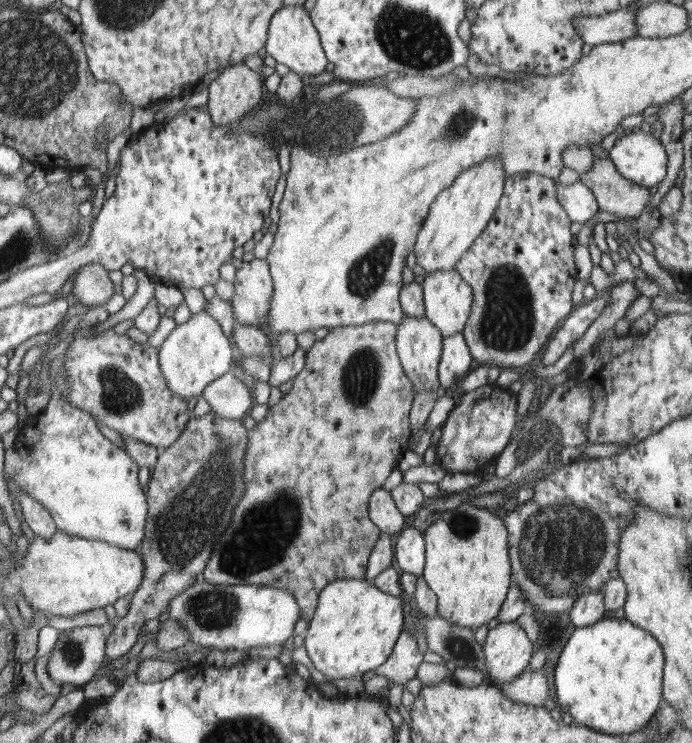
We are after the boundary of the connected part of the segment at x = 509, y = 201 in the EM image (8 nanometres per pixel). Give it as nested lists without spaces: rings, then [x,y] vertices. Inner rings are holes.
[[[516,174],[514,177],[506,178],[503,192],[489,224],[484,227],[480,236],[474,240],[473,246],[470,246],[464,252],[464,256],[462,256],[458,265],[454,266],[454,269],[473,287],[472,313],[465,330],[462,330],[462,332],[474,362],[500,368],[510,367],[521,370],[524,367],[528,368],[534,362],[534,358],[544,352],[542,346],[548,342],[548,336],[552,334],[552,330],[558,326],[558,322],[562,322],[566,316],[570,315],[570,310],[572,310],[572,288],[574,288],[578,270],[576,270],[576,262],[574,262],[574,240],[572,240],[572,234],[570,234],[570,218],[566,210],[562,208],[562,204],[558,202],[558,194],[556,194],[557,189],[554,186],[554,182],[550,178],[539,176],[538,174]]]

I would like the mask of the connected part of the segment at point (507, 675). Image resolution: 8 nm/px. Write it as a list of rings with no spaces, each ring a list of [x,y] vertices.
[[[517,621],[502,622],[490,629],[483,648],[489,681],[498,684],[516,680],[532,658],[532,644]]]

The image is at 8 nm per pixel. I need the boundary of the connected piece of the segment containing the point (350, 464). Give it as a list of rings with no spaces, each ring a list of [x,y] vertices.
[[[373,321],[362,326],[342,326],[329,329],[327,335],[316,338],[314,345],[307,351],[306,364],[302,372],[293,379],[291,390],[280,401],[270,407],[265,419],[250,430],[249,446],[245,449],[244,478],[245,494],[234,510],[233,522],[225,531],[213,550],[204,570],[205,582],[216,585],[262,585],[274,588],[286,588],[297,598],[302,618],[310,620],[317,610],[321,591],[332,582],[340,580],[363,580],[369,565],[374,544],[380,537],[380,528],[368,520],[368,498],[376,488],[382,488],[384,480],[396,466],[396,460],[408,446],[410,438],[410,409],[416,397],[414,384],[406,376],[405,368],[396,354],[396,324],[385,321]]]

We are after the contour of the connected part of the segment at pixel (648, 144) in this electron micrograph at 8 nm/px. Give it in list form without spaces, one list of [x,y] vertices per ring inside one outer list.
[[[635,130],[616,140],[609,158],[623,178],[642,187],[659,185],[666,177],[668,156],[661,140]]]

